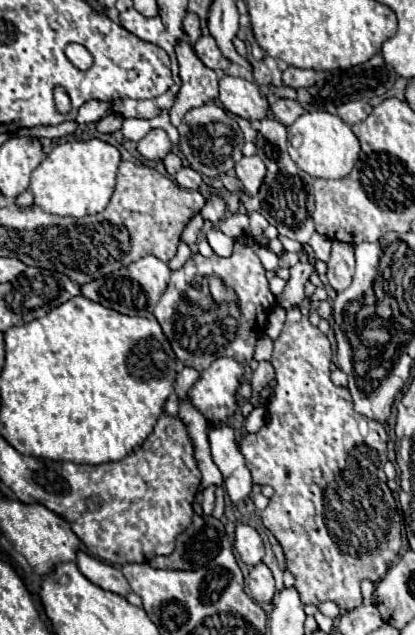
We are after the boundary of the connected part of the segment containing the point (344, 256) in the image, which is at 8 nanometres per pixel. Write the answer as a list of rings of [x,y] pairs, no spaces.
[[[334,241],[328,259],[328,283],[332,289],[342,291],[350,285],[354,275],[354,247],[350,243]]]

